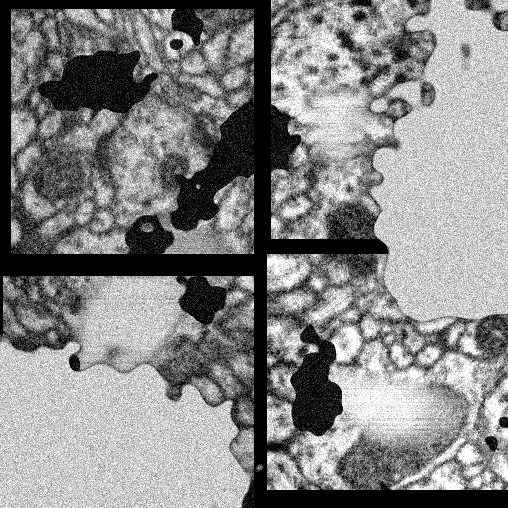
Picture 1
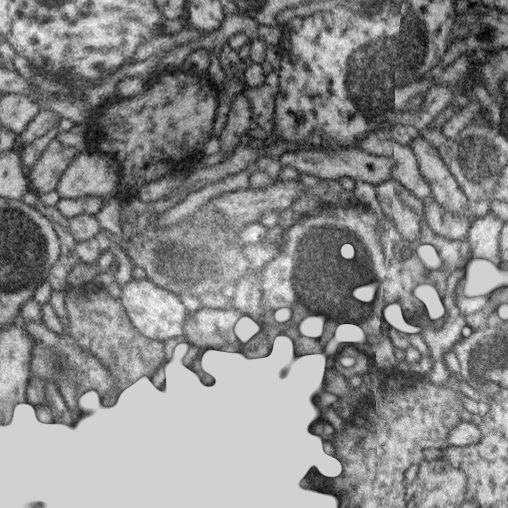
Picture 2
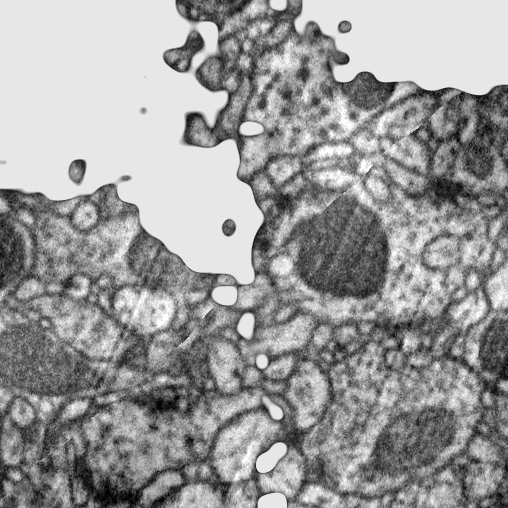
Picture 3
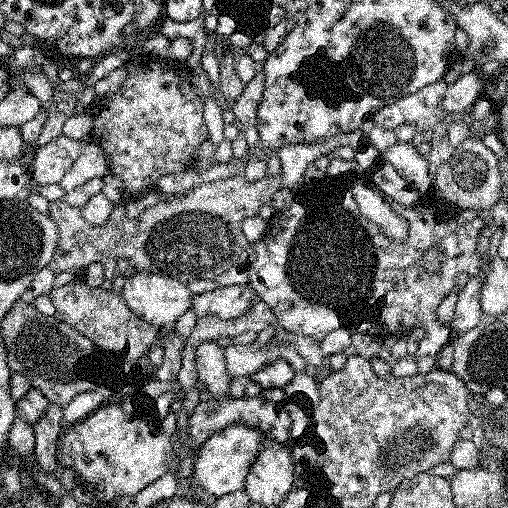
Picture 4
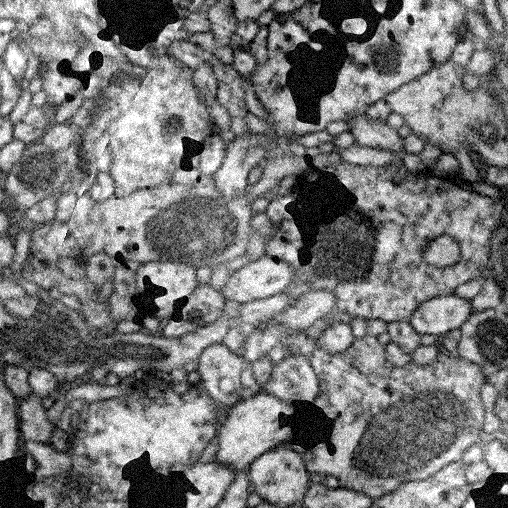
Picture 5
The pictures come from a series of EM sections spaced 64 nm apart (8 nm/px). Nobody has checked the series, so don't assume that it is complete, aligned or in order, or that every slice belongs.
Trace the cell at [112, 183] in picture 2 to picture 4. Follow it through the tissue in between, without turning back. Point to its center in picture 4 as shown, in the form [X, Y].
[93, 163]

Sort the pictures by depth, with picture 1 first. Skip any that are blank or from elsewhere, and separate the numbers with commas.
1, 5, 3, 4, 2

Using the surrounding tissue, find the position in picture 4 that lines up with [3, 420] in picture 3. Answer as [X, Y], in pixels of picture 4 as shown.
[15, 410]

